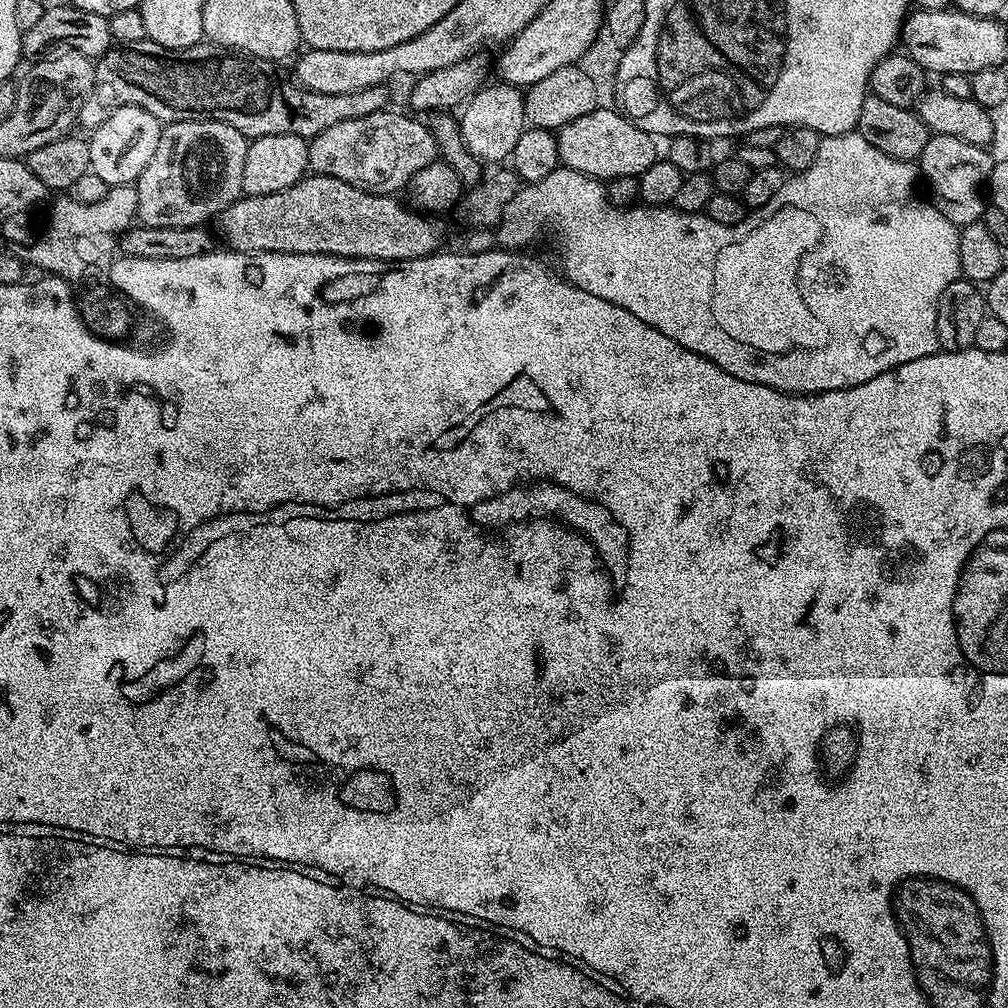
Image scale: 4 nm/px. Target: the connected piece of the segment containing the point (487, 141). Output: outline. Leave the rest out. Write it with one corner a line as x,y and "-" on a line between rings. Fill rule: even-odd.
489,83
478,89
468,99
468,103
463,105
459,113
461,116
458,116
460,137
464,139
464,145
468,147
469,154
485,165
492,164
488,166
499,165
511,157
514,146
518,138
522,138
526,127
524,92
512,84
495,83
492,85

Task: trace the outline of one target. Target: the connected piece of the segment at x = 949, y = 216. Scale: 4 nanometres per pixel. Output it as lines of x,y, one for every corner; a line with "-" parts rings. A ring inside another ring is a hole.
929,135
926,150
922,150
918,161
918,172
932,191
930,196
936,209
952,224
974,224
984,215
986,185
994,163
993,157
988,157
988,151
987,147
979,144
962,142
962,138

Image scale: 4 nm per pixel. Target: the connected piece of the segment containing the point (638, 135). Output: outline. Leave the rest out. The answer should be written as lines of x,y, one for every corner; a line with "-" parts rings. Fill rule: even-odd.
598,106
582,118
574,118
556,132
558,154
563,167
578,170
601,182
627,176
640,176
658,159
657,141
615,107

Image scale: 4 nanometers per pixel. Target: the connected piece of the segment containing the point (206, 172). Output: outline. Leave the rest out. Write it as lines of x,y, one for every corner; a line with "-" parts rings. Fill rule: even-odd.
183,120
177,124
164,124
160,129
160,137
158,138
158,150
154,150
154,158
150,158
149,165
146,170
142,170
142,174
136,179
135,190
138,194
138,210
136,211
139,223
146,228
194,228
197,226
207,225
208,219
219,217
225,208
231,206
236,200
242,196
242,166
246,166
246,150
249,141
238,130
234,130
234,126
223,124
222,122
214,122
213,120

